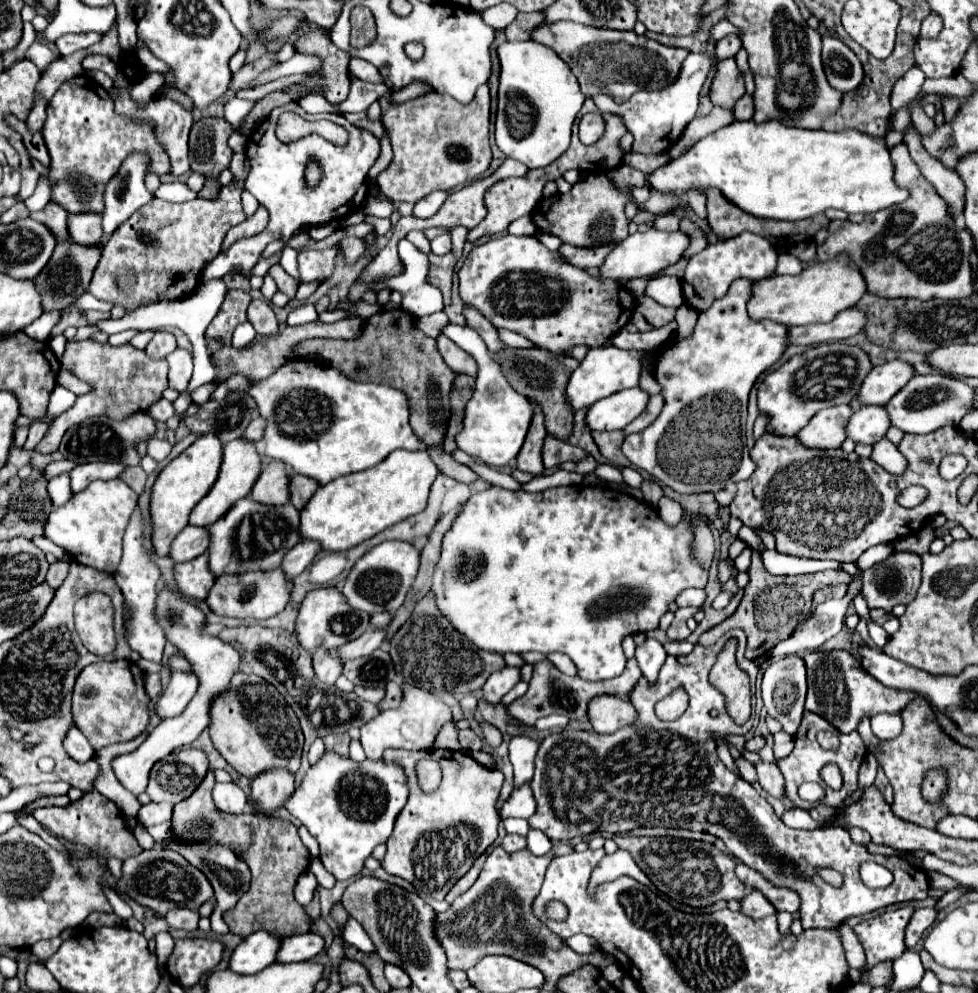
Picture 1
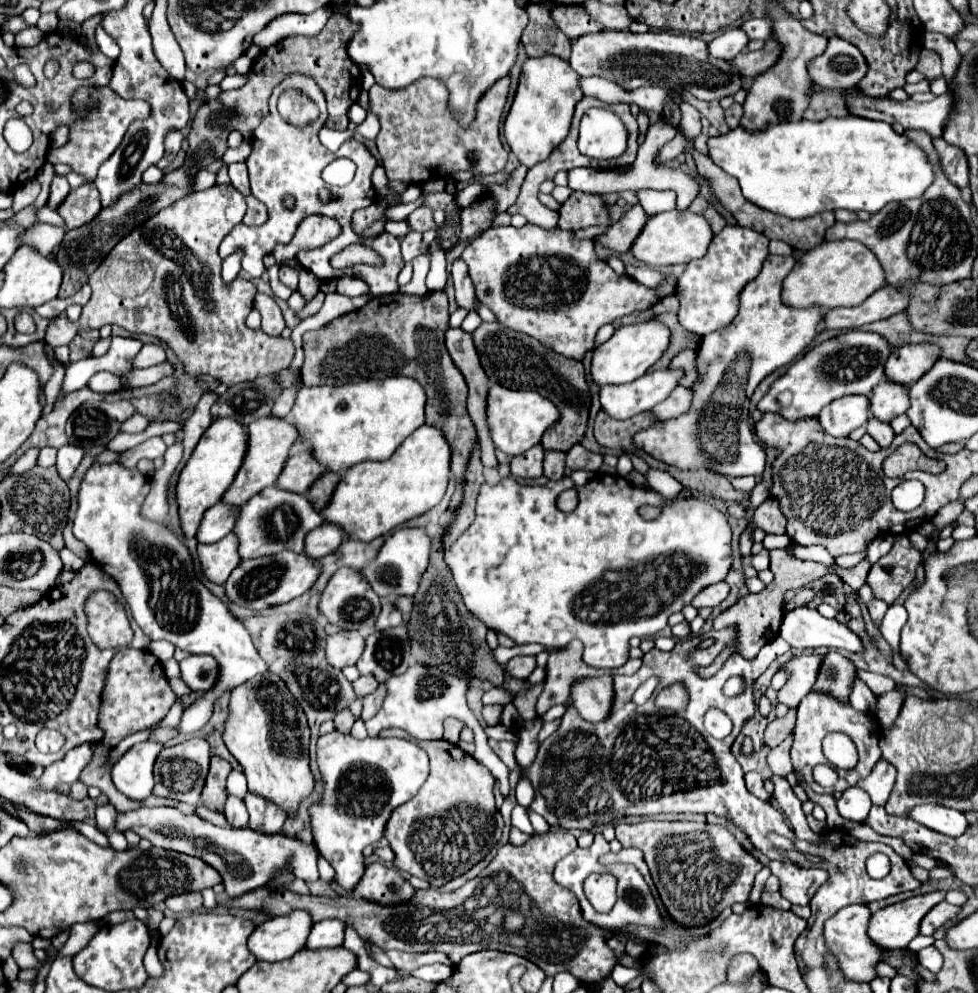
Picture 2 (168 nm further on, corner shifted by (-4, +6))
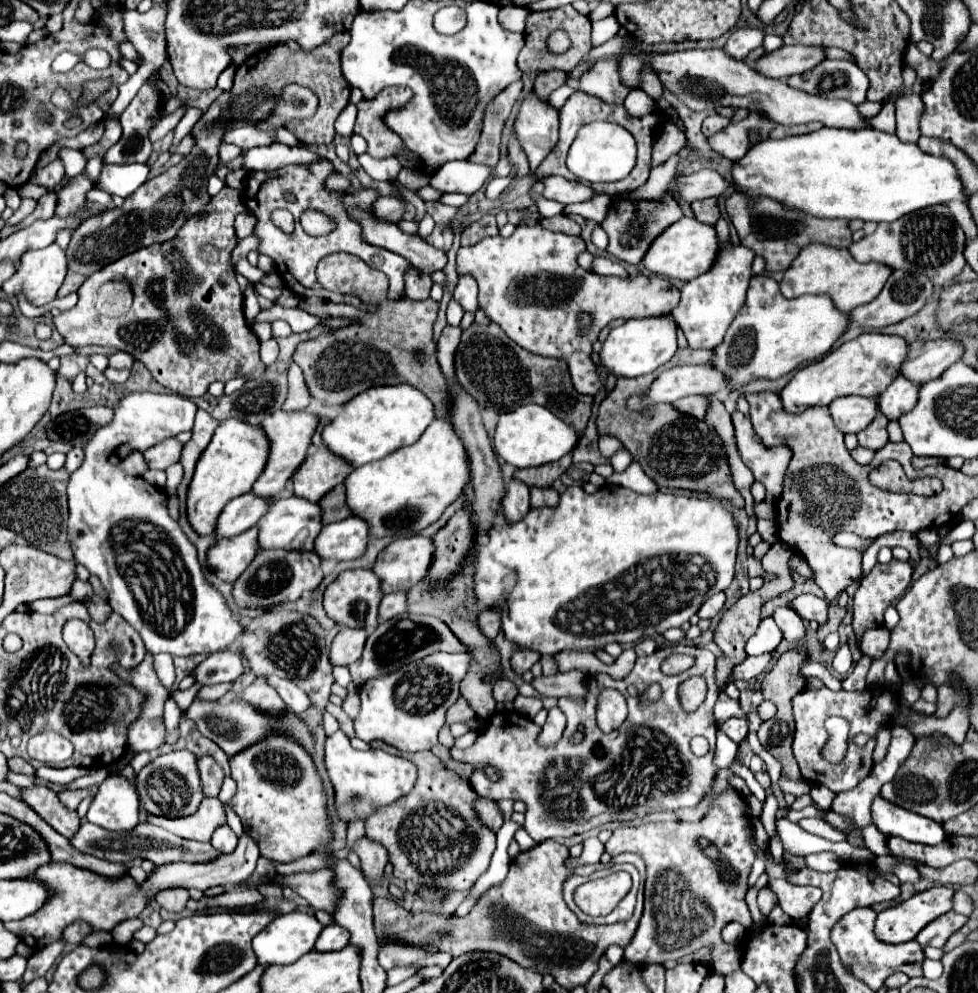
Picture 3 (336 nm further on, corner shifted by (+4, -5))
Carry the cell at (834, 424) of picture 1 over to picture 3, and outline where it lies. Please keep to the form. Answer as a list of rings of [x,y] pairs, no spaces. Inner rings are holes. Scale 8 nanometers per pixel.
[[[845,395],[845,397],[837,397],[829,405],[829,411],[835,425],[843,433],[857,433],[877,417],[879,405],[877,405],[877,397]]]

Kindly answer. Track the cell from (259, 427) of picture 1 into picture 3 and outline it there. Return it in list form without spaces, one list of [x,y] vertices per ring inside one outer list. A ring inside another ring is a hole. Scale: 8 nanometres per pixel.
[[[293,363],[291,369],[289,369],[289,395],[287,395],[287,401],[283,405],[285,411],[301,411],[301,409],[307,409],[309,401],[311,401],[311,393],[305,385],[305,379],[303,379],[303,373],[301,369]]]

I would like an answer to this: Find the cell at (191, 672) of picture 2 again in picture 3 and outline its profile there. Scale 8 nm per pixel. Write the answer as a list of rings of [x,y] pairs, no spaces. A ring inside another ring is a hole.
[[[219,651],[209,655],[203,663],[195,667],[197,683],[201,685],[215,685],[215,683],[227,683],[235,681],[243,675],[245,665],[239,653],[233,651]]]

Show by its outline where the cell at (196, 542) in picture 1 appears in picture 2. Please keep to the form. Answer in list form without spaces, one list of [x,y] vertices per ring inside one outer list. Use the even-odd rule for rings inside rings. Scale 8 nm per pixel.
[[[221,502],[211,506],[205,514],[203,520],[199,524],[197,530],[197,542],[199,544],[213,544],[219,542],[223,536],[227,536],[231,532],[231,526],[235,524],[235,510],[239,510],[237,506],[223,506]]]

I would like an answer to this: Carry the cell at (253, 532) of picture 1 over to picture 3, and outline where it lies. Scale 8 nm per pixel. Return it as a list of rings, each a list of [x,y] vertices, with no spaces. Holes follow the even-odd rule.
[[[301,497],[275,499],[269,507],[269,513],[259,519],[259,547],[261,549],[295,549],[295,551],[313,551],[313,541],[321,531],[321,513],[319,505]]]

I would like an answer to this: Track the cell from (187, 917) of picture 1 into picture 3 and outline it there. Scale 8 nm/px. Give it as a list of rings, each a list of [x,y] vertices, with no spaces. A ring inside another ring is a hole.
[[[173,887],[173,889],[163,889],[163,891],[159,891],[157,893],[157,903],[161,905],[161,907],[165,907],[167,911],[173,911],[173,913],[181,913],[183,911],[183,905],[189,901],[189,891],[187,889],[177,889],[177,887]]]

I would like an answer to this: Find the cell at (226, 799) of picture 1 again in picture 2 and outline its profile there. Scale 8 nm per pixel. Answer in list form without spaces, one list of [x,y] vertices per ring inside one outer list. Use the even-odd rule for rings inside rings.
[[[227,794],[225,818],[227,818],[227,820],[231,822],[231,826],[235,826],[235,828],[247,826],[249,814],[247,814],[247,808],[245,808],[245,802],[243,802],[243,798],[237,798],[237,796],[233,796],[233,794]]]

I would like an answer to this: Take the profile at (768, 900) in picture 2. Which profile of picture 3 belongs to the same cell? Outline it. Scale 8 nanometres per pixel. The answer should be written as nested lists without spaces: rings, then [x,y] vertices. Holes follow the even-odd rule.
[[[756,857],[748,878],[748,885],[751,885],[751,887],[755,887],[755,883],[757,883],[758,878],[764,872],[765,872],[765,860],[761,857]]]

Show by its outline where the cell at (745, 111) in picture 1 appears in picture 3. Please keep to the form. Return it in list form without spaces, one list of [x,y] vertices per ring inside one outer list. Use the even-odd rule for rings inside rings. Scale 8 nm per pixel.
[[[709,115],[709,117],[705,117],[705,121],[703,121],[703,135],[705,137],[711,137],[713,133],[717,133],[717,131],[723,131],[727,125],[731,123],[731,119],[727,119],[727,117],[721,117],[721,115]]]

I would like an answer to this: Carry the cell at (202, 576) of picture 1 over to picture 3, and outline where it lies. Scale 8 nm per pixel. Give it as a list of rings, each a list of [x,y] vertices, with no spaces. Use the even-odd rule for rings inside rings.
[[[251,527],[245,533],[217,541],[207,555],[209,567],[223,581],[235,581],[259,553],[257,535],[259,527]]]

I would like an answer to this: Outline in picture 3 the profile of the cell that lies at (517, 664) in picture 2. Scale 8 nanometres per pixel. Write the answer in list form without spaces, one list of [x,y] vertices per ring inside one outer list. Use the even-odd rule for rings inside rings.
[[[517,647],[513,653],[511,653],[511,669],[515,673],[525,673],[527,669],[531,669],[537,661],[539,661],[539,653],[533,651],[533,649],[527,649],[527,647]]]

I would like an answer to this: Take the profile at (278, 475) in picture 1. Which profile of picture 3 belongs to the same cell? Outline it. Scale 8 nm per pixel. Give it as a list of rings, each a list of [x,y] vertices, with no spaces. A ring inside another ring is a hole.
[[[323,445],[315,451],[315,455],[309,455],[305,463],[297,469],[293,477],[295,495],[317,503],[327,491],[343,483],[351,471],[353,465],[349,461],[335,455]]]

